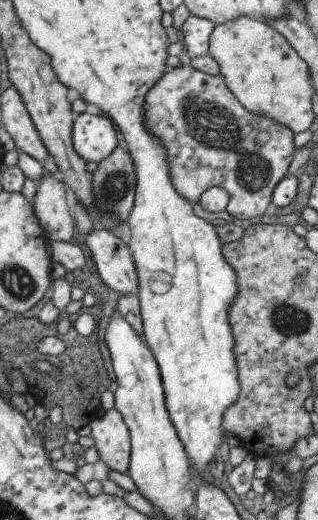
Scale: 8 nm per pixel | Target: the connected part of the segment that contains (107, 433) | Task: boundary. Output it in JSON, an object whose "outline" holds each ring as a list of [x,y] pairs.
{"outline":[[[111,408],[103,416],[95,418],[88,424],[93,448],[99,454],[99,460],[109,468],[120,473],[127,473],[130,458],[129,430],[123,424],[119,410]]]}

